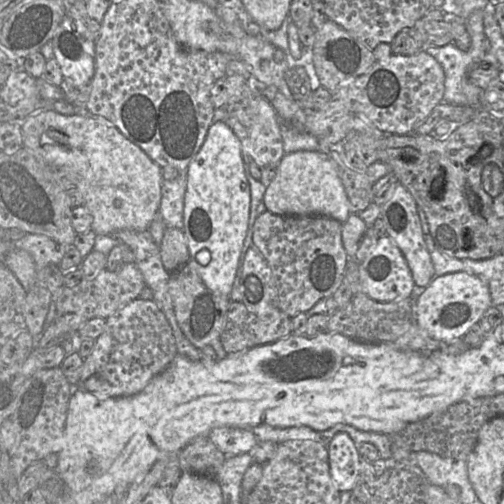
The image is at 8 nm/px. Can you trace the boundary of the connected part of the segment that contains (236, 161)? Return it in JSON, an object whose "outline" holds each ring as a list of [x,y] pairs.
{"outline":[[[220,121],[210,126],[203,145],[187,168],[182,231],[190,261],[199,251],[209,251],[209,262],[206,265],[195,262],[195,268],[207,288],[224,296],[231,293],[248,231],[251,194],[245,169],[239,138]]]}

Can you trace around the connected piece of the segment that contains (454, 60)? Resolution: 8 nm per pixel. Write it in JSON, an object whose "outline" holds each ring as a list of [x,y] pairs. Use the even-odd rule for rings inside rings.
{"outline":[[[476,10],[464,19],[465,26],[471,38],[471,46],[467,51],[458,49],[454,44],[440,47],[428,47],[424,49],[433,56],[442,66],[445,74],[445,92],[443,103],[473,108],[482,108],[480,105],[480,93],[482,89],[473,85],[469,80],[469,71],[473,65],[481,62],[490,48],[490,42],[485,34],[483,23],[484,10]]]}

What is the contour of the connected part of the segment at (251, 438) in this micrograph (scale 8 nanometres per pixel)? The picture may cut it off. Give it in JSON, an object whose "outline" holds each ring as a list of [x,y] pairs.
{"outline":[[[235,427],[214,428],[207,437],[226,456],[249,453],[259,442],[250,429]]]}

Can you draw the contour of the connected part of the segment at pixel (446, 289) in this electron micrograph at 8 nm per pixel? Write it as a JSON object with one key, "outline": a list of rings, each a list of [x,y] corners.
{"outline":[[[466,272],[435,276],[414,301],[414,315],[418,326],[438,341],[455,341],[482,318],[492,306],[487,285]]]}

